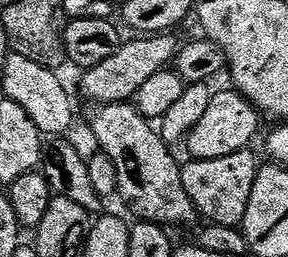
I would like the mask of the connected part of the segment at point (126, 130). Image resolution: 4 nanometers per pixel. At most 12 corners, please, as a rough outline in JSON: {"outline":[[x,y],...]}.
{"outline":[[134,103],[91,116],[143,222],[200,223],[180,161]]}

